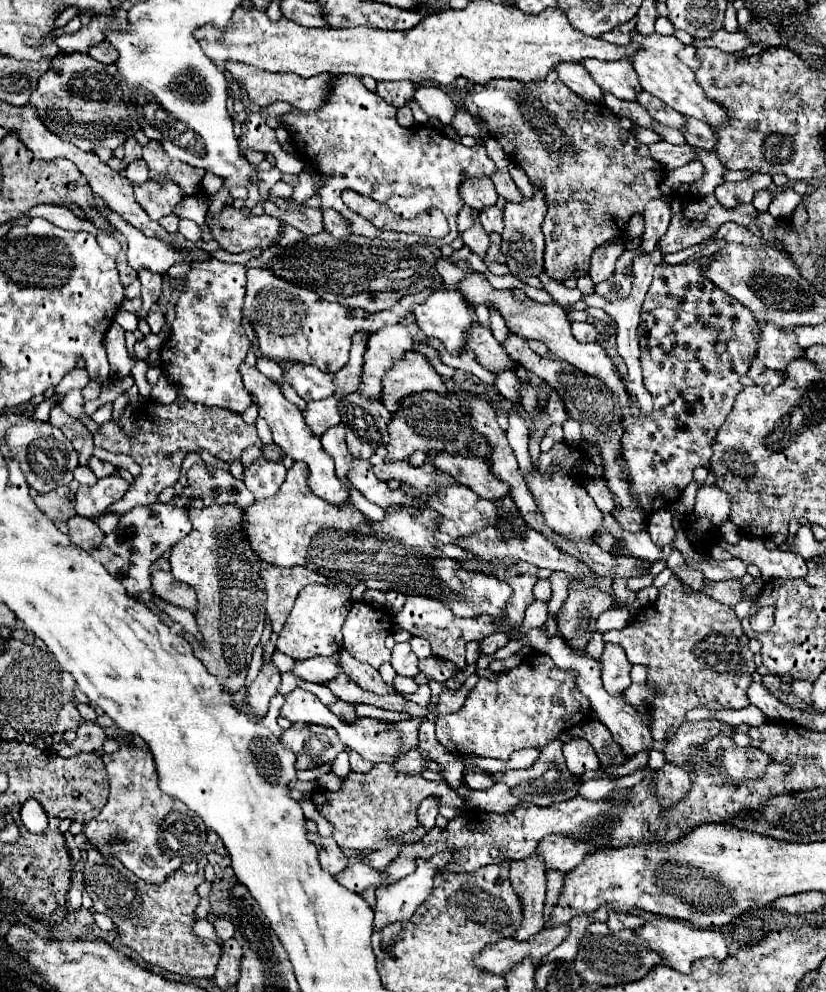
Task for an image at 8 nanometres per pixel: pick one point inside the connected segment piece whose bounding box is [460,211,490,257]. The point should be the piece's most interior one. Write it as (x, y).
(474, 238)

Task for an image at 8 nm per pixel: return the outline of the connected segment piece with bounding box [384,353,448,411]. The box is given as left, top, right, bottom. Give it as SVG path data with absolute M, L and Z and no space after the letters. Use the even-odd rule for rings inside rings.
M422 353L408 355L408 359L402 359L388 375L384 375L384 407L390 411L394 411L394 405L404 397L424 391L448 395L442 375L436 373L434 365Z

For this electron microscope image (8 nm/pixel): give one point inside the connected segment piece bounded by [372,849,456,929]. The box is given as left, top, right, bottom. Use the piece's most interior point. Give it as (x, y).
(398, 901)

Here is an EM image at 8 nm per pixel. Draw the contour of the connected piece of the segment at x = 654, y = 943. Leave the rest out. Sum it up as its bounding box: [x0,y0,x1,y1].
[636,919,728,973]

